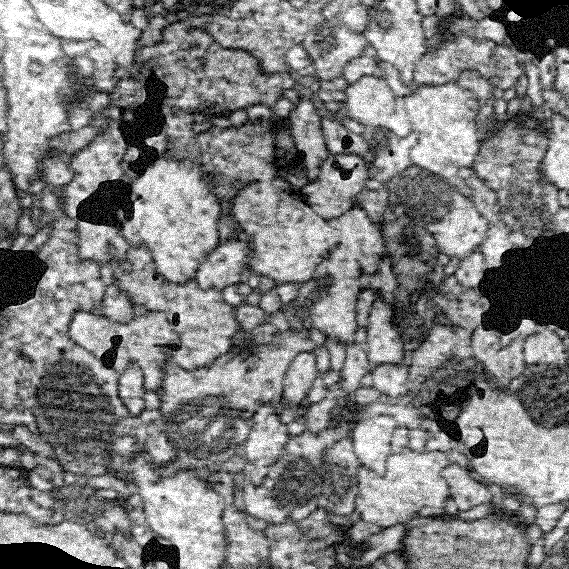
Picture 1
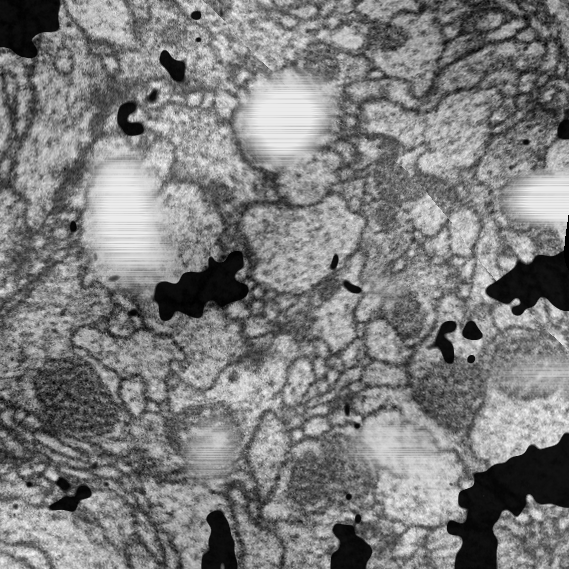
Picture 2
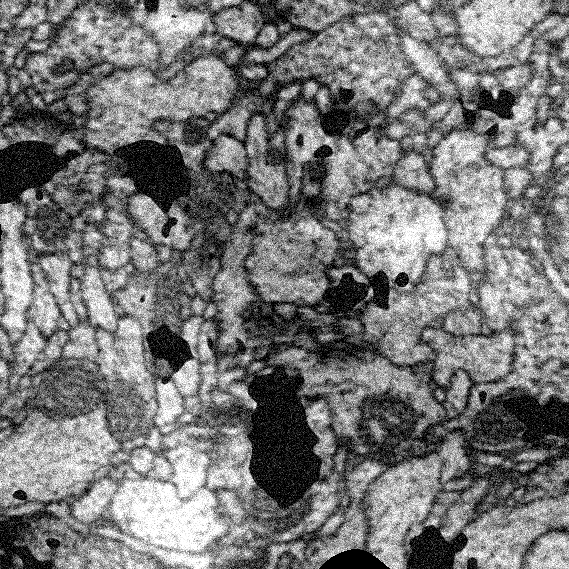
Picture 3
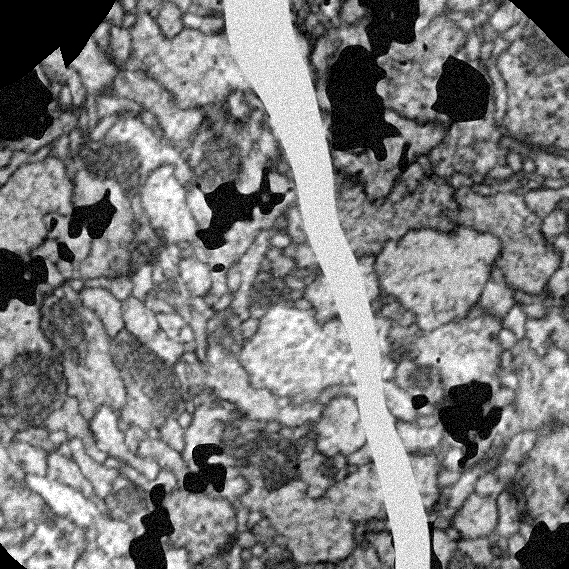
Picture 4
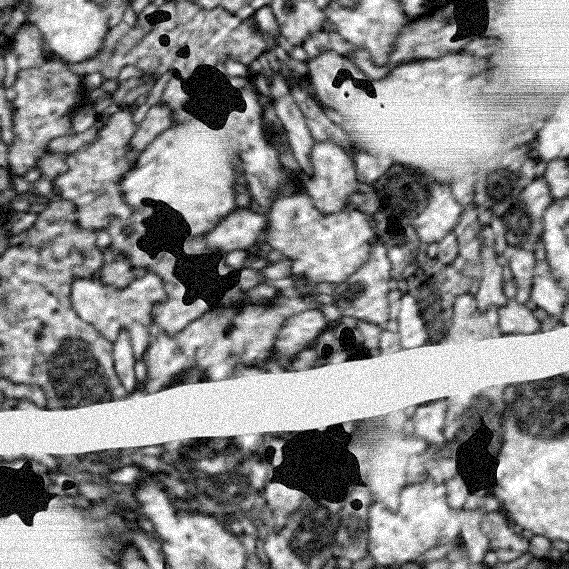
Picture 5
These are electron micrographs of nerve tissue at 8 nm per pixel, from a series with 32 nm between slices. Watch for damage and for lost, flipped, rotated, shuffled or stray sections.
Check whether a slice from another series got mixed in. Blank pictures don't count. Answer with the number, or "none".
none

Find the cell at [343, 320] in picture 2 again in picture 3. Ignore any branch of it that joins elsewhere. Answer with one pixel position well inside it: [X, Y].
[246, 328]

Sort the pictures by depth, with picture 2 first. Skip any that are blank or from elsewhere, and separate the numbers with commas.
2, 1, 5, 3, 4

